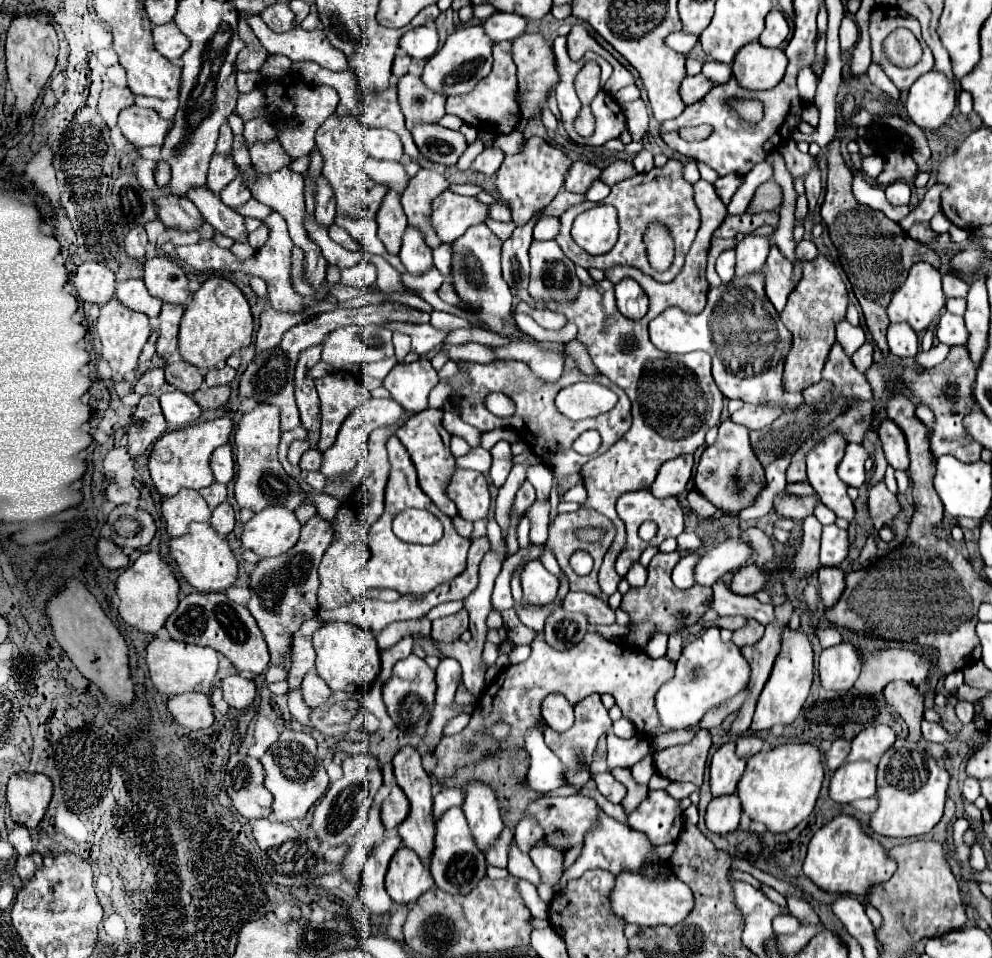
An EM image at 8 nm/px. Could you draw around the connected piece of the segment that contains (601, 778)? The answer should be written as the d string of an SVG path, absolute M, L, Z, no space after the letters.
M603 772L603 774L595 774L595 784L599 788L599 792L609 800L609 802L621 802L627 794L627 788L617 782L609 772Z

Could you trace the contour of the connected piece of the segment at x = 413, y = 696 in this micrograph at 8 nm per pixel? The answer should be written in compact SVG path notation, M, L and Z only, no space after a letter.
M415 654L399 660L393 666L389 682L385 682L383 686L383 702L387 706L387 712L403 732L425 730L433 710L433 696L435 696L435 672L425 664L425 660L417 658Z

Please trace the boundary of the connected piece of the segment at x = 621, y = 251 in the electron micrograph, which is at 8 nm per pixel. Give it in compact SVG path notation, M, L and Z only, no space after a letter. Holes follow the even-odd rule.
M669 160L663 168L653 168L651 172L635 174L633 178L627 178L627 180L615 184L611 188L611 194L603 200L603 204L611 204L619 212L619 240L617 240L617 244L613 246L613 250L609 250L603 256L591 256L583 248L579 248L575 242L571 242L569 230L571 230L571 224L573 224L575 216L589 208L589 202L583 202L579 206L569 208L561 216L561 230L555 236L555 242L561 246L561 250L567 254L567 258L571 258L575 264L579 264L587 270L589 268L609 270L609 266L619 266L619 264L621 266L635 266L637 270L645 272L647 276L651 276L657 282L671 282L679 274L679 270L683 266L683 258L685 258L689 246L693 244L693 238L695 238L695 234L699 230L699 222L701 222L697 204L693 200L693 186L687 184L681 176L681 162L679 160ZM653 220L659 220L659 222L667 224L667 228L671 230L671 234L675 238L675 260L673 260L673 264L667 272L655 272L649 266L647 258L645 258L645 246L643 246L641 234L647 228L647 224L653 222Z

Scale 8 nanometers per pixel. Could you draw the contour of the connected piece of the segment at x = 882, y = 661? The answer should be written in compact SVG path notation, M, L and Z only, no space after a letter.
M879 650L877 654L869 654L863 662L863 672L855 682L855 688L865 694L875 694L899 678L919 686L927 680L929 668L931 660L913 650Z

